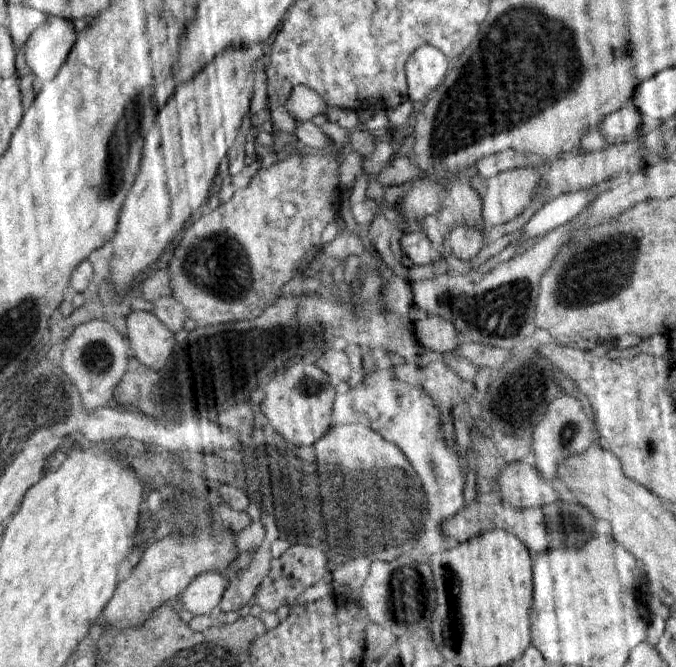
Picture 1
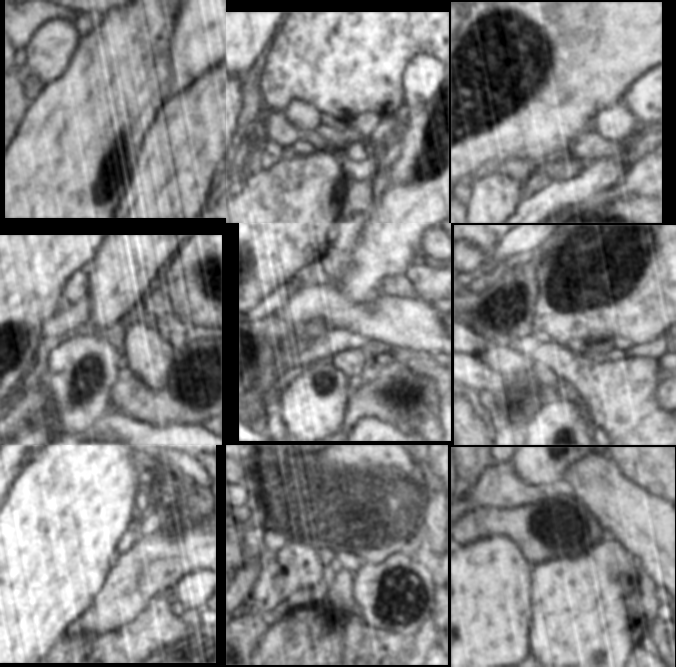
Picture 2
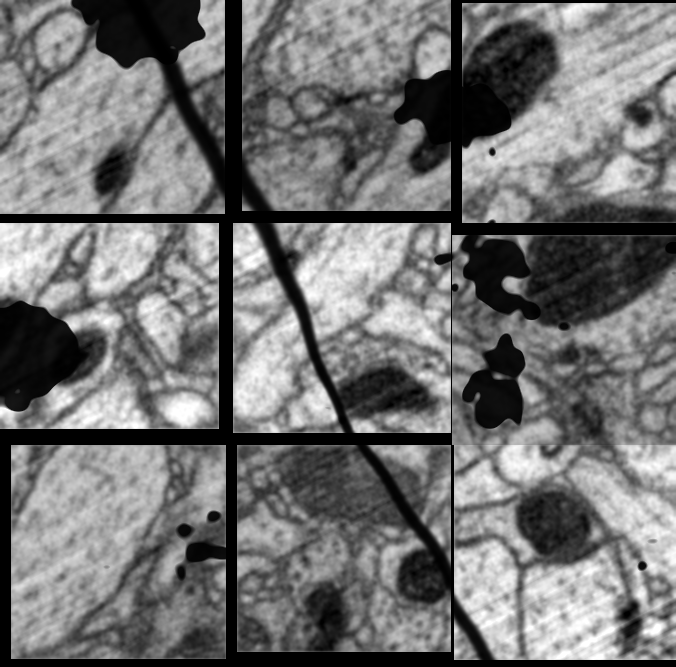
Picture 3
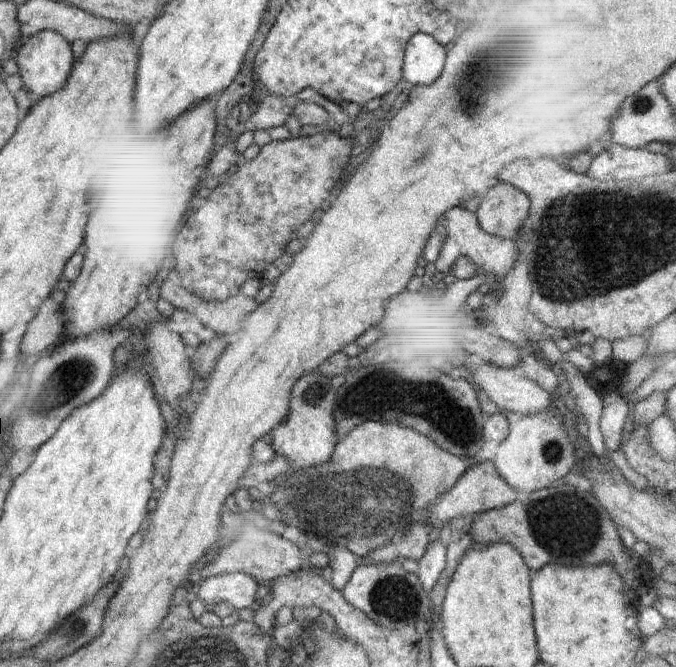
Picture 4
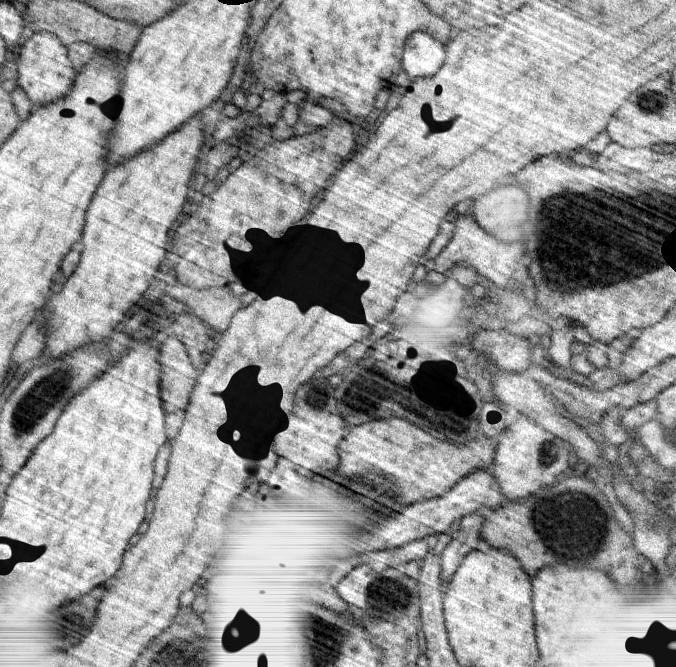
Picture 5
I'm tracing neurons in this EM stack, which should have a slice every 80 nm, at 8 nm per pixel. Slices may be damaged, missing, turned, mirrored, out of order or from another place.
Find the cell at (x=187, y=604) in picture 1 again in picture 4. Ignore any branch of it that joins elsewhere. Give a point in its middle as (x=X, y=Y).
(x=240, y=590)

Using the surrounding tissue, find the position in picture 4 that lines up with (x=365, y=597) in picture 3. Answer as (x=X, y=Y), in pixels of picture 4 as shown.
(x=341, y=620)

